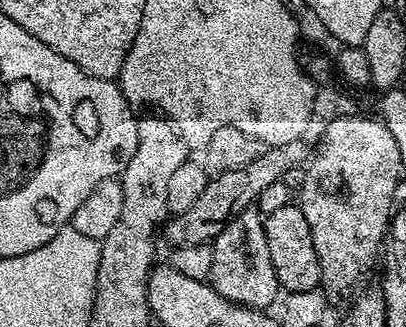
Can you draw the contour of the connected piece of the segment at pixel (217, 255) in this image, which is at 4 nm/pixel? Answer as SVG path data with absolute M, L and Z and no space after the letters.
M257 207L249 208L240 213L235 220L232 220L218 237L212 241L214 250L214 261L212 262L212 274L210 285L222 295L225 300L231 300L233 304L243 304L246 308L259 310L269 309L279 299L280 289L276 270L272 266L272 254L268 254L268 238L266 237L266 226L263 213Z

